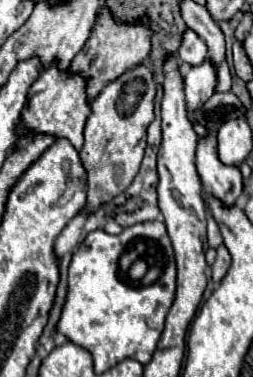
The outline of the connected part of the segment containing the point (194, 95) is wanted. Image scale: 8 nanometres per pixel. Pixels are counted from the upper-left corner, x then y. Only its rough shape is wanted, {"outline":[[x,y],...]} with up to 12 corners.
{"outline":[[208,59],[184,75],[188,117],[200,139],[208,129],[194,113],[214,95],[216,69]]}

